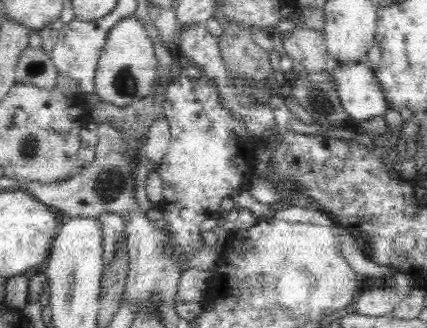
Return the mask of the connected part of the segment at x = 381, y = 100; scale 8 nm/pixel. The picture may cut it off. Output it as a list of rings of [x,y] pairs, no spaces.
[[[366,62],[332,63],[329,71],[341,106],[355,122],[383,116],[388,110],[383,88]]]

